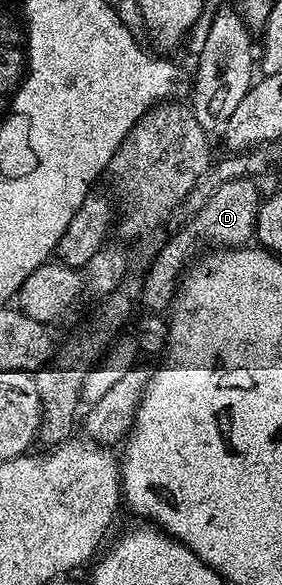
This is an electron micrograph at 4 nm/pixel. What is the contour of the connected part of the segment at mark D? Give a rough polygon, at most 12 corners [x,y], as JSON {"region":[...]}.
{"region":[[254,179],[219,182],[161,248],[140,303],[166,311],[179,277],[209,246],[244,247],[256,235]]}

